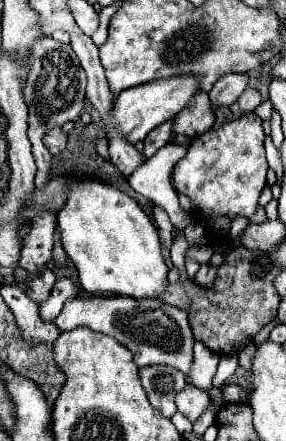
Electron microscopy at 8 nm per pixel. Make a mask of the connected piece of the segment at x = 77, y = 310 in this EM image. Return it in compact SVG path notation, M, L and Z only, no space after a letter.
M88 297L88 299L68 299L64 311L54 321L60 331L76 329L78 325L106 333L118 339L124 347L134 353L134 363L138 367L146 365L170 365L184 375L190 371L194 333L188 323L188 315L160 299L130 299L130 297Z

